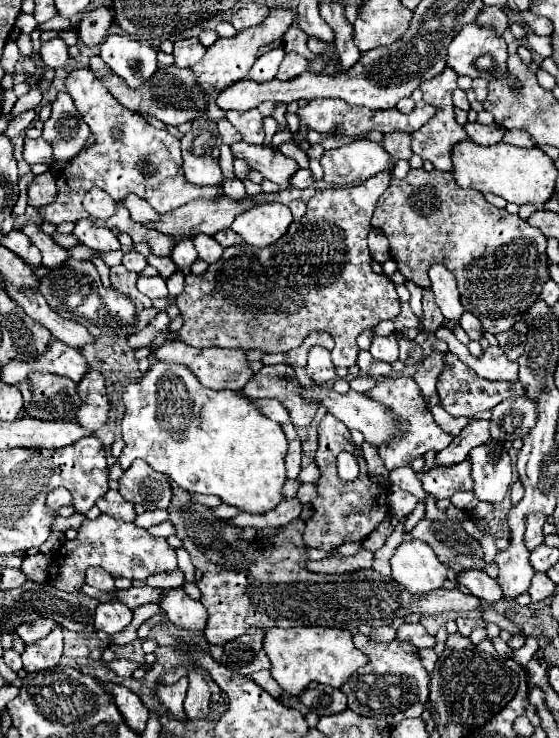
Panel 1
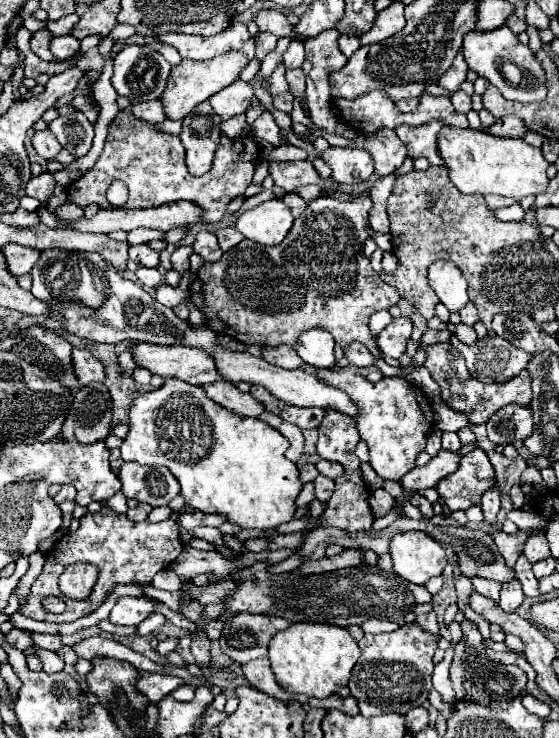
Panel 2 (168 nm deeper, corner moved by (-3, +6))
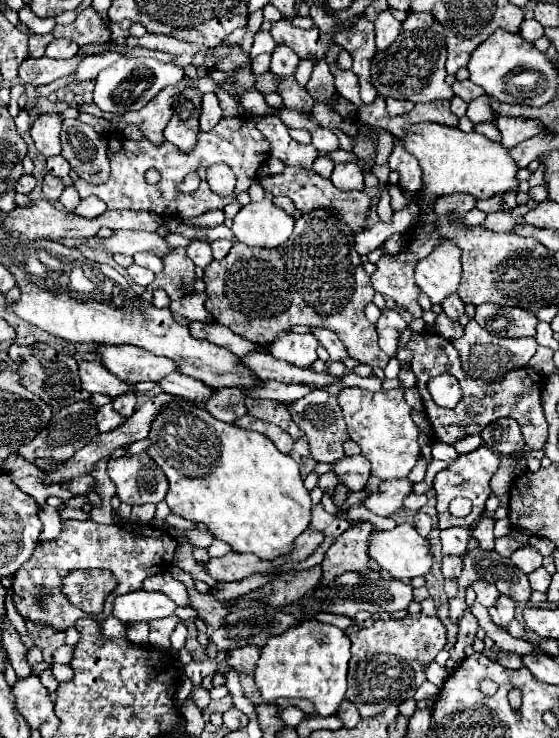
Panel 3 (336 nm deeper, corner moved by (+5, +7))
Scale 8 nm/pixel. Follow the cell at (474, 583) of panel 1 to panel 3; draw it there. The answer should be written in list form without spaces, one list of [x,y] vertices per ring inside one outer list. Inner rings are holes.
[[[480,580],[476,584],[472,584],[472,588],[476,590],[476,602],[480,602],[486,608],[492,608],[496,604],[498,596],[500,596],[500,592],[494,584],[486,584],[486,582],[480,582]]]

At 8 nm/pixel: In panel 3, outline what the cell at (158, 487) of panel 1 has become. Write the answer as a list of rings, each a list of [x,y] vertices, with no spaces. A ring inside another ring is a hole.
[[[146,452],[110,460],[110,462],[108,462],[108,476],[110,476],[110,480],[116,484],[118,498],[120,498],[122,502],[130,504],[130,506],[134,506],[134,504],[146,504],[146,502],[158,504],[158,502],[164,500],[164,496],[166,496],[166,492],[168,492],[166,474],[162,472],[162,468],[160,468]]]

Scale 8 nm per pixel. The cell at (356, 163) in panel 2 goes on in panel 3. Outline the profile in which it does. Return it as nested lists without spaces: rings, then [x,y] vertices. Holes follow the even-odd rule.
[[[356,162],[336,164],[332,172],[332,182],[340,190],[364,190],[364,174]]]

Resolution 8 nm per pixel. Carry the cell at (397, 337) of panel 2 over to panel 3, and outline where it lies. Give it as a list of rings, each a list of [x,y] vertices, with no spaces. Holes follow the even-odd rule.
[[[384,308],[382,316],[376,322],[376,332],[378,332],[378,342],[380,348],[392,358],[396,356],[396,348],[398,348],[398,336],[402,330],[406,330],[406,322],[400,316],[398,310],[392,308]]]

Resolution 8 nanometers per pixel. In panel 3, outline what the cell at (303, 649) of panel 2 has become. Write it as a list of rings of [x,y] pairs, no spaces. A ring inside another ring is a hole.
[[[302,622],[280,636],[270,636],[262,648],[258,668],[254,672],[260,696],[274,704],[278,698],[306,698],[320,716],[336,714],[346,694],[346,672],[350,660],[348,636],[322,622]]]

